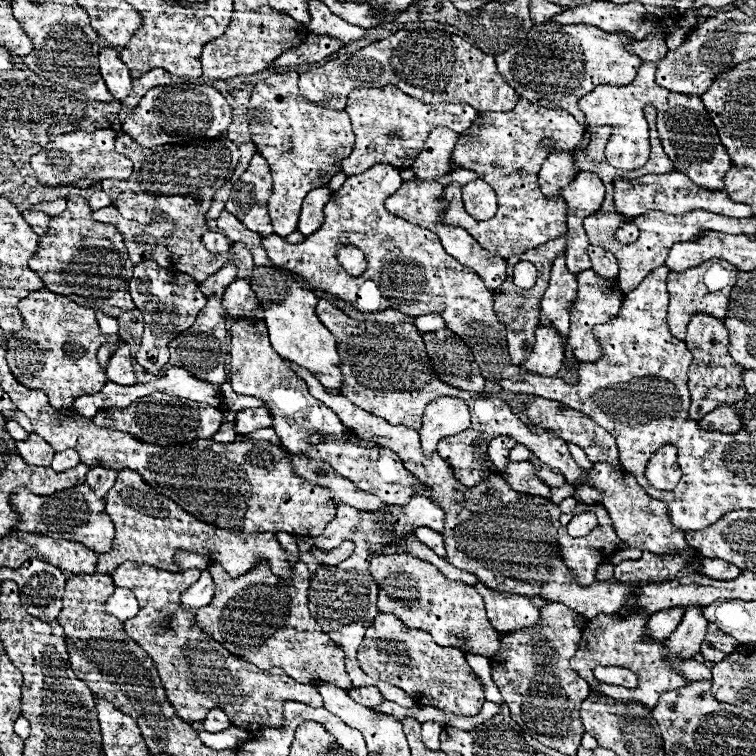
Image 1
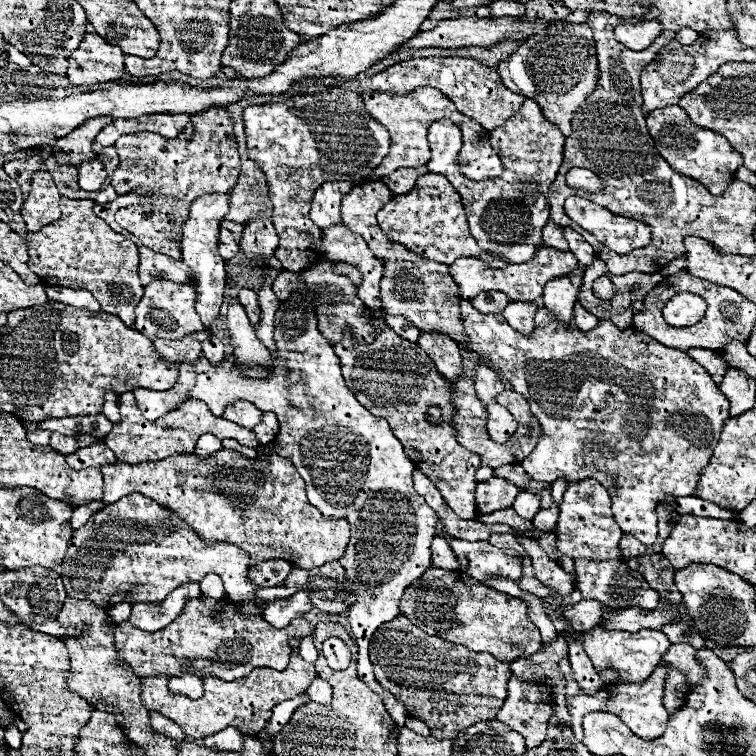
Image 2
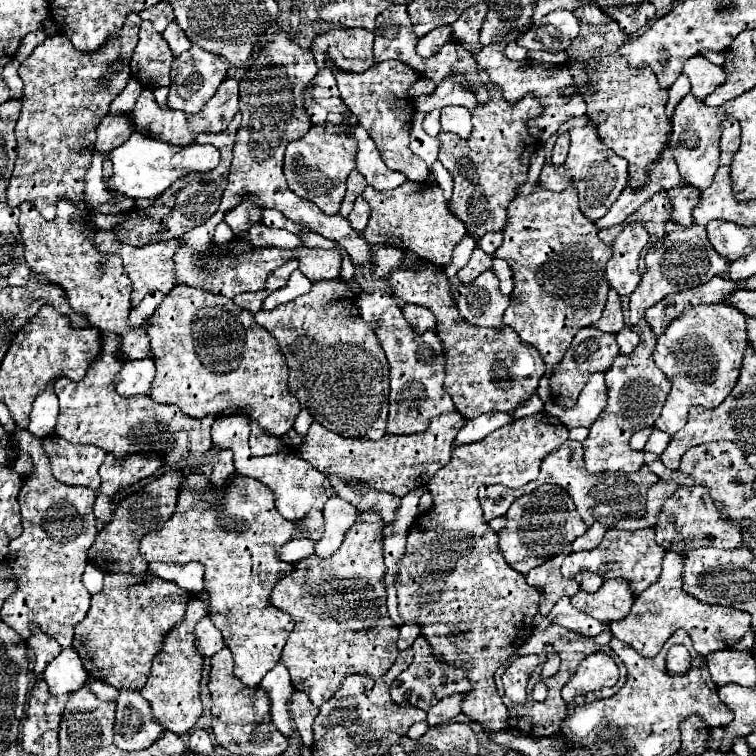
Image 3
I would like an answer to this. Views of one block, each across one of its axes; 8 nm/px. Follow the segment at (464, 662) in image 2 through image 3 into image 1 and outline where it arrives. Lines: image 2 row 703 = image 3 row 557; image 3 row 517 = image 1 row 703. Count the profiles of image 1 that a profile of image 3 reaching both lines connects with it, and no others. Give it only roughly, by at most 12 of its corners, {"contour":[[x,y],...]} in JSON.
{"contour":[[378,614],[360,668],[420,706],[476,716],[464,652]]}

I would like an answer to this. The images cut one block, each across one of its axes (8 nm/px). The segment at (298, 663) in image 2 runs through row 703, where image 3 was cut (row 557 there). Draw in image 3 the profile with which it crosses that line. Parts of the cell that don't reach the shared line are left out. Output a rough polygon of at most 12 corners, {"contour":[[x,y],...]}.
{"contour":[[184,474],[146,562],[204,564],[210,618],[234,674],[258,686],[294,618],[270,604],[294,572],[296,522],[238,474]]}

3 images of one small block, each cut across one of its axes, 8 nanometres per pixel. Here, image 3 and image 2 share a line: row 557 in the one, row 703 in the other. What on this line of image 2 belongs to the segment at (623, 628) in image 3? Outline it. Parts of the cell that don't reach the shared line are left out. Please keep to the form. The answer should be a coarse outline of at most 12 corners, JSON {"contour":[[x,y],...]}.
{"contour":[[663,660],[668,670],[664,706],[670,714],[683,705],[685,676]]}

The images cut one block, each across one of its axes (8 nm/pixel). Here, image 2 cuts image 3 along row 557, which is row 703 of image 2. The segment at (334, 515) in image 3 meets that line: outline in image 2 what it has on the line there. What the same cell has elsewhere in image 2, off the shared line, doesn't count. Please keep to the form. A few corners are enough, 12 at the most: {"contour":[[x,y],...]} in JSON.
{"contour":[[320,678],[312,680],[312,702],[330,704],[332,688]]}

